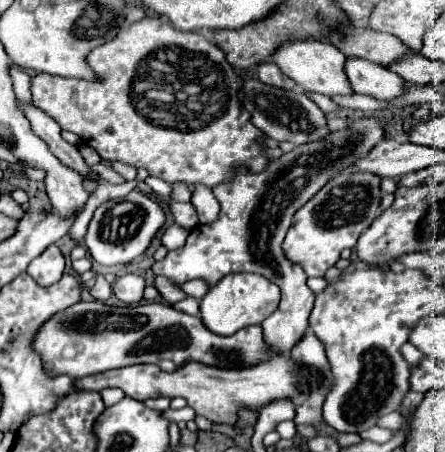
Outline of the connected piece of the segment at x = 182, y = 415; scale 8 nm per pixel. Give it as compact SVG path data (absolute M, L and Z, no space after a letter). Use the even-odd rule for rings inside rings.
M185 407L185 409L179 409L179 411L173 411L172 409L168 409L163 413L163 416L170 421L177 421L177 423L187 423L187 421L191 421L191 419L195 419L195 411L191 409L191 407Z

